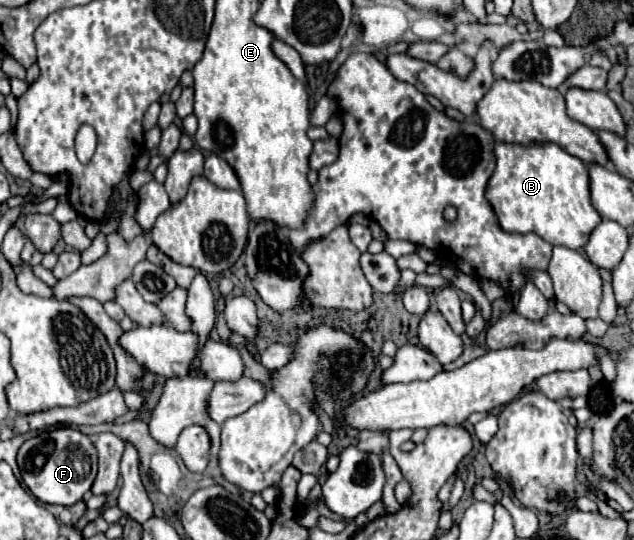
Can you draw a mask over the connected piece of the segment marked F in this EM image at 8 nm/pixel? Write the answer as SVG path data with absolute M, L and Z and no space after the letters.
M61 427L49 433L45 431L33 439L27 439L17 453L17 465L21 469L25 485L39 501L69 507L81 501L95 481L97 449L91 443L91 439L81 431L71 427Z

